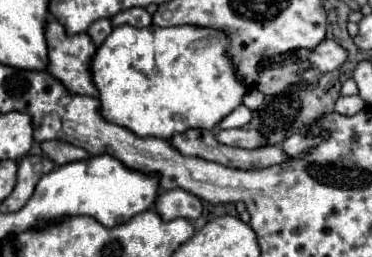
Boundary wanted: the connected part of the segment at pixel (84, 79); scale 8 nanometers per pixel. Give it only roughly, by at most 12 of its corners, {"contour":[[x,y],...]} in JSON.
{"contour":[[49,19],[49,71],[71,93],[99,97],[87,33]]}

